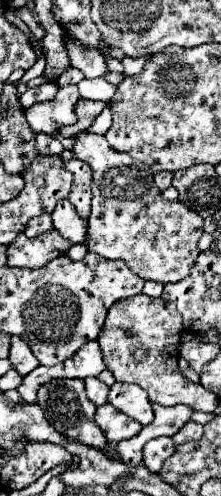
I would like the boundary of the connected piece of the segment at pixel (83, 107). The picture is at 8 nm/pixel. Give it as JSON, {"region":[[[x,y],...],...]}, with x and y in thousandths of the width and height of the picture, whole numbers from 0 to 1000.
{"region":[[[357,202],[348,214],[339,214],[339,230],[348,230],[348,250],[339,254],[294,254],[276,262],[276,274],[294,278],[321,278],[357,266],[385,266],[412,246],[448,234],[448,226],[475,218],[484,210],[475,206],[403,206],[403,202]]]}

